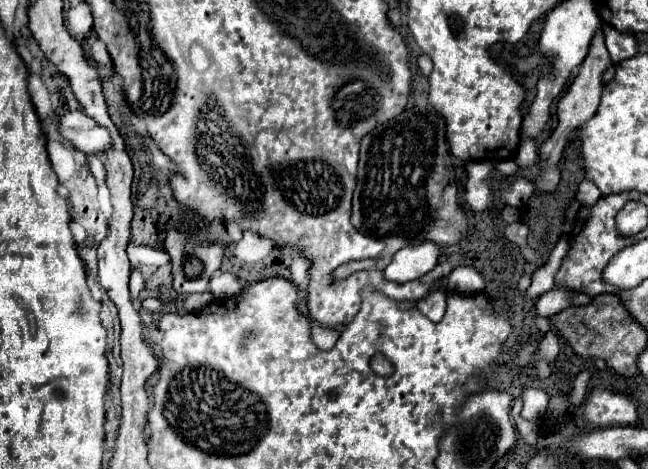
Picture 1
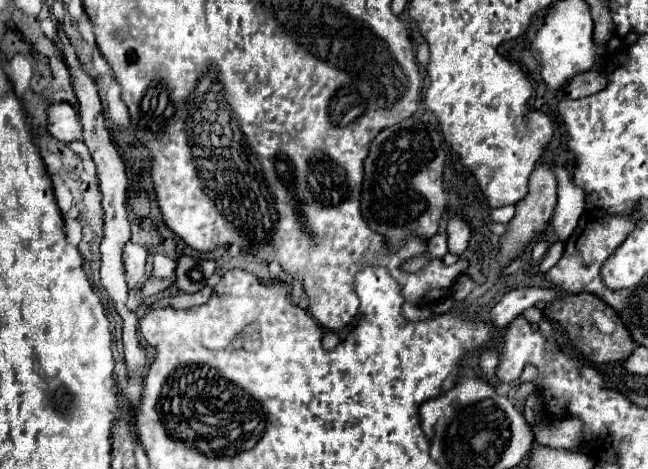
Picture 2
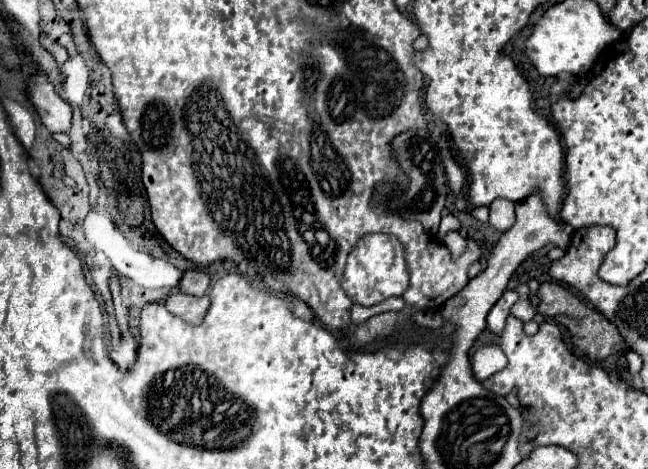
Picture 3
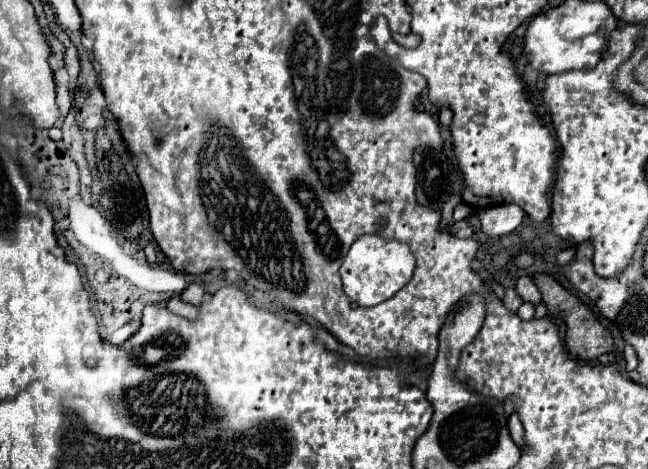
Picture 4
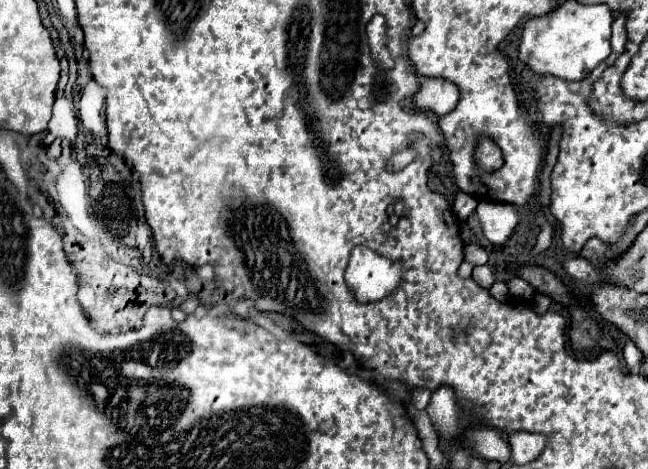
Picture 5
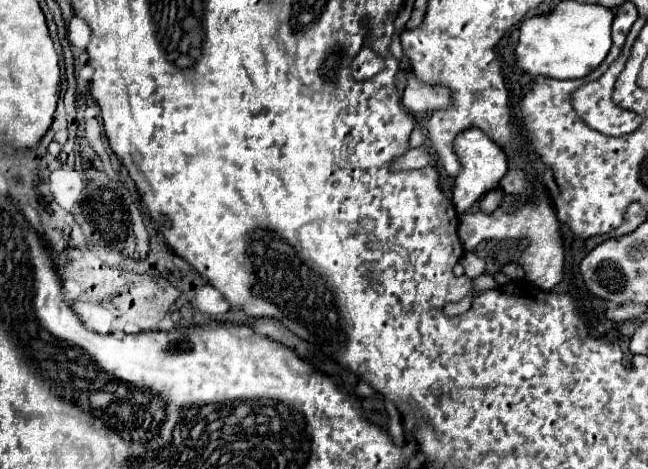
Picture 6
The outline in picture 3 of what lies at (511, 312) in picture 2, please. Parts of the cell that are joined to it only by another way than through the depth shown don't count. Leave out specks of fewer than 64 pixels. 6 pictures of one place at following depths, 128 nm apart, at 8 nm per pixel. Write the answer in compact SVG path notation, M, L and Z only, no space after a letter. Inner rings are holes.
M506 290L502 294L502 298L494 304L494 308L488 312L488 330L492 330L494 334L500 334L504 324L506 324L506 318L510 314L510 306L518 300L518 294L514 290ZM482 346L472 356L472 370L478 380L486 380L506 366L506 356L498 346Z

